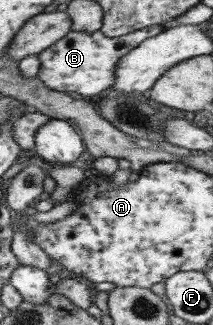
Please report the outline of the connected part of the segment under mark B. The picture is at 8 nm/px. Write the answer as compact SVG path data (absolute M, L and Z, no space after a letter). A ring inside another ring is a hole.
M161 24L151 25L148 28L137 29L137 31L114 38L105 36L99 30L89 33L67 32L63 39L40 53L41 71L38 75L49 88L58 92L71 93L71 91L75 91L83 96L101 94L101 91L105 91L113 85L113 81L116 81L116 73L113 72L115 63L121 57L127 56L128 51L137 47L141 41L153 37L163 30Z

